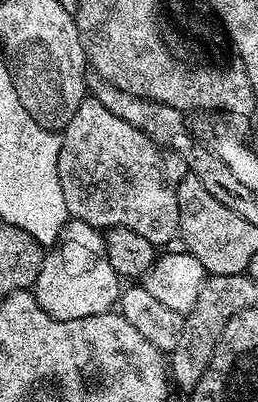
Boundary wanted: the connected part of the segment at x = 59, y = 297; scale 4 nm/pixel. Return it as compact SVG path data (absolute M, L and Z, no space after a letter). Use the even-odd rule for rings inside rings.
M69 219L60 231L60 239L44 253L42 270L38 270L34 285L38 306L42 306L50 318L90 318L94 314L113 311L121 291L122 278L114 266L110 266L104 245L104 232L81 220Z

